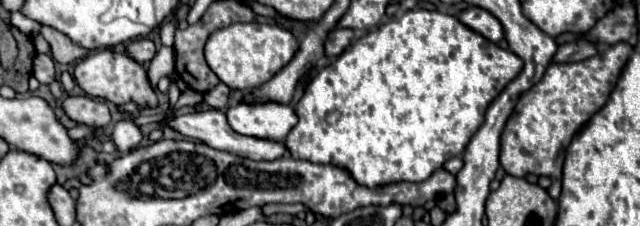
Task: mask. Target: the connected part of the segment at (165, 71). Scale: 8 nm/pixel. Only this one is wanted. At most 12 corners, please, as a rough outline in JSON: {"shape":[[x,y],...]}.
{"shape":[[162,46],[146,66],[150,86],[174,70],[174,50]]}

